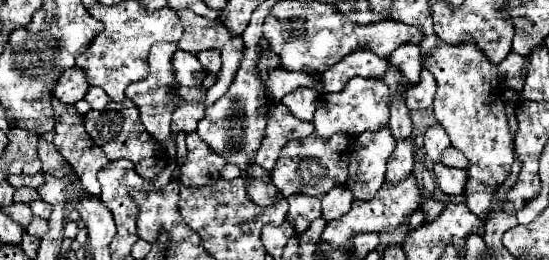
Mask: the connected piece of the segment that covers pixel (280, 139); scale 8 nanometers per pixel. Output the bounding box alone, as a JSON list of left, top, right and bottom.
[255,101,311,171]

